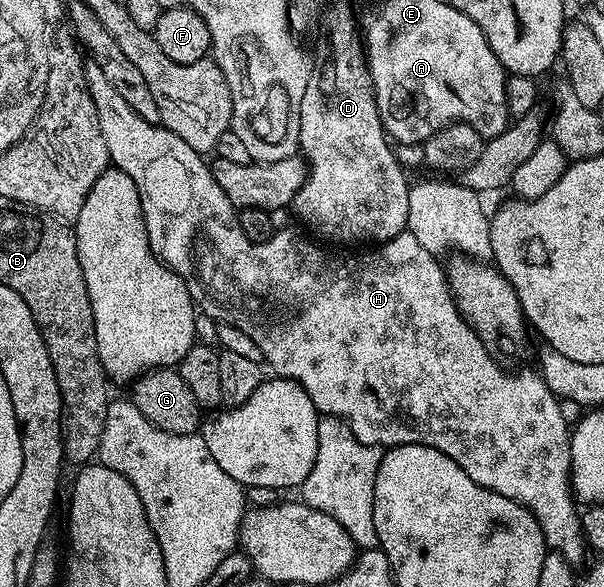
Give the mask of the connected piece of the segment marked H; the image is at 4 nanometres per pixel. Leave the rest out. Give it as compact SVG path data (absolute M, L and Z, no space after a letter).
M90 60L85 63L85 68L86 87L96 104L96 116L100 124L100 132L104 132L104 144L108 144L110 161L117 169L128 172L128 176L132 176L132 184L136 184L136 192L140 192L140 208L144 216L150 247L170 269L178 273L180 280L184 280L191 300L201 313L207 314L219 324L235 326L240 328L240 332L252 336L256 348L260 348L265 365L269 369L271 366L274 369L271 371L277 377L290 378L293 382L298 382L300 388L308 392L319 415L341 418L346 423L346 427L356 436L356 440L360 440L364 445L389 448L419 442L436 448L444 452L444 456L456 460L456 464L460 464L460 468L468 472L468 476L477 486L483 486L500 496L513 498L515 502L527 506L534 514L534 519L538 521L542 535L546 538L547 547L553 553L562 554L571 564L578 564L578 561L588 554L587 544L582 538L580 510L579 507L574 507L574 494L570 491L571 427L568 422L566 426L566 418L562 415L563 403L551 392L548 384L544 384L541 373L531 369L532 371L518 370L515 374L509 374L494 363L493 356L486 351L489 350L487 343L479 340L478 333L467 324L462 313L459 312L458 305L450 294L450 286L446 282L443 263L435 255L430 254L428 248L424 248L424 244L416 240L416 236L412 236L409 232L401 234L373 248L363 249L366 250L363 254L337 254L334 250L325 250L324 247L309 242L304 235L297 234L294 230L279 229L265 240L250 239L240 228L238 210L228 200L228 196L224 196L220 184L216 184L210 171L210 162L203 155L188 148L188 144L184 144L180 136L176 136L165 126L136 116L136 112L132 112L132 108L128 108L128 103L120 97L120 92L116 92L116 87L104 77L100 64Z

